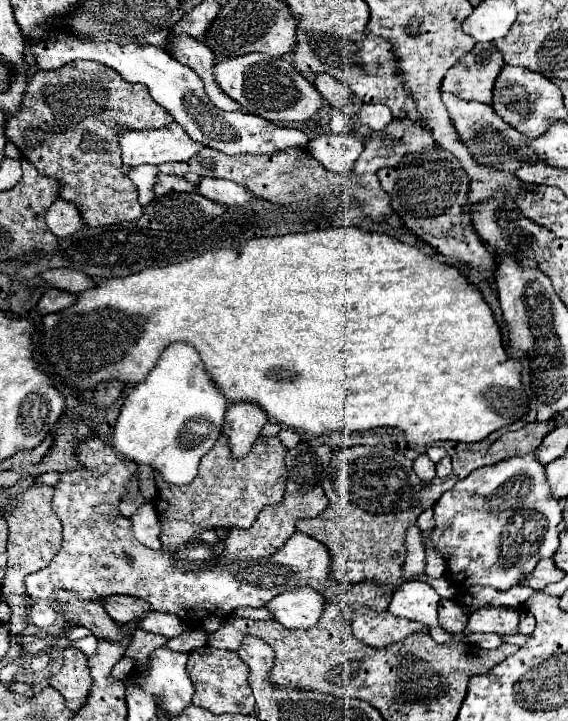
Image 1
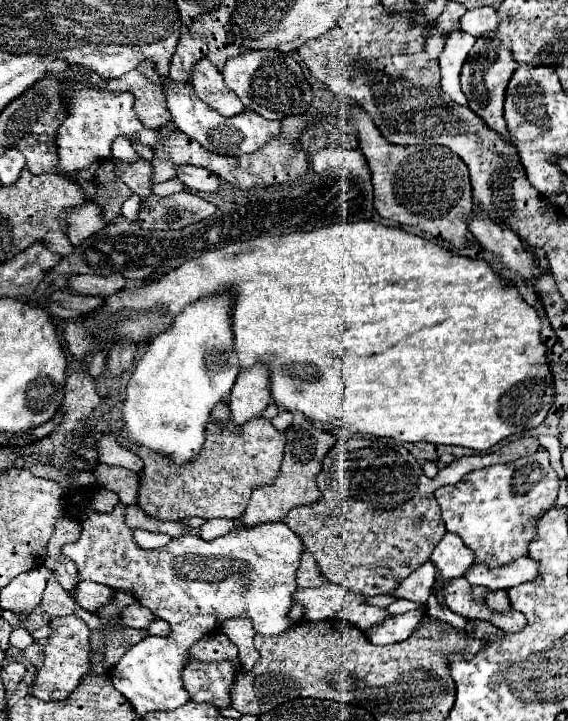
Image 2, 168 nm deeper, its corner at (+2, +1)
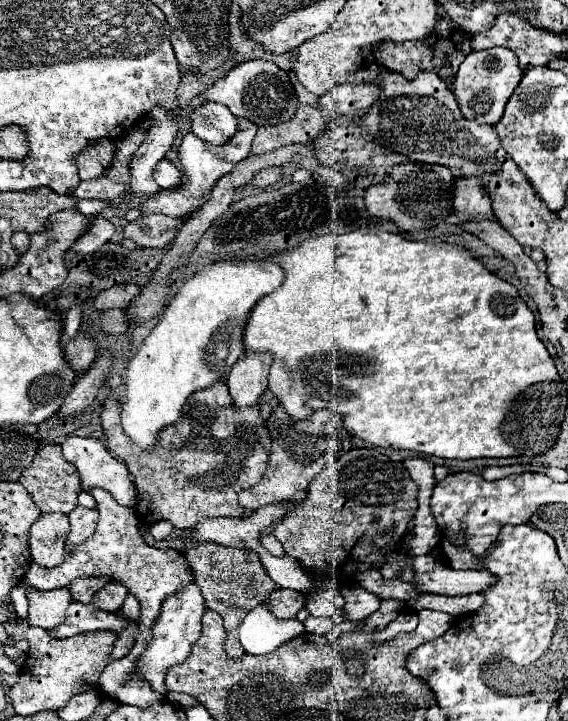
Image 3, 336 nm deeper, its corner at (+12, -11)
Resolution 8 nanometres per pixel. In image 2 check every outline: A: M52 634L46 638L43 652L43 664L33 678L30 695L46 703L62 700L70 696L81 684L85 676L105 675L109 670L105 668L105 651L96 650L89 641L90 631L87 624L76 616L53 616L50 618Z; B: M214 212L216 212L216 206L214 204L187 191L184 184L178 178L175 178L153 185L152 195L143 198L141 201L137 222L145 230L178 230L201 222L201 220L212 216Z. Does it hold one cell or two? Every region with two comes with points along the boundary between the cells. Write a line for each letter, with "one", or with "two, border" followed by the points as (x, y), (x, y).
A: one
B: two, border (185, 190), (162, 197), (152, 195)

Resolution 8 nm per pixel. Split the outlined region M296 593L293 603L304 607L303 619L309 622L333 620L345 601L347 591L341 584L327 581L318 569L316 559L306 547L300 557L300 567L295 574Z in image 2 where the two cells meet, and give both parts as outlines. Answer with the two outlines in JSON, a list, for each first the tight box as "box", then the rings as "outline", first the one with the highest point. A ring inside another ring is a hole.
[{"box":[295,547,326,588],"outline":[[[303,547],[300,557],[300,567],[295,574],[295,584],[299,588],[310,588],[312,586],[322,585],[326,581],[322,572],[318,569],[316,559],[306,547]]]},{"box":[293,581,347,622],"outline":[[[324,581],[322,585],[310,588],[297,587],[293,603],[304,607],[303,619],[309,622],[333,620],[345,601],[347,591],[341,584]]]}]

